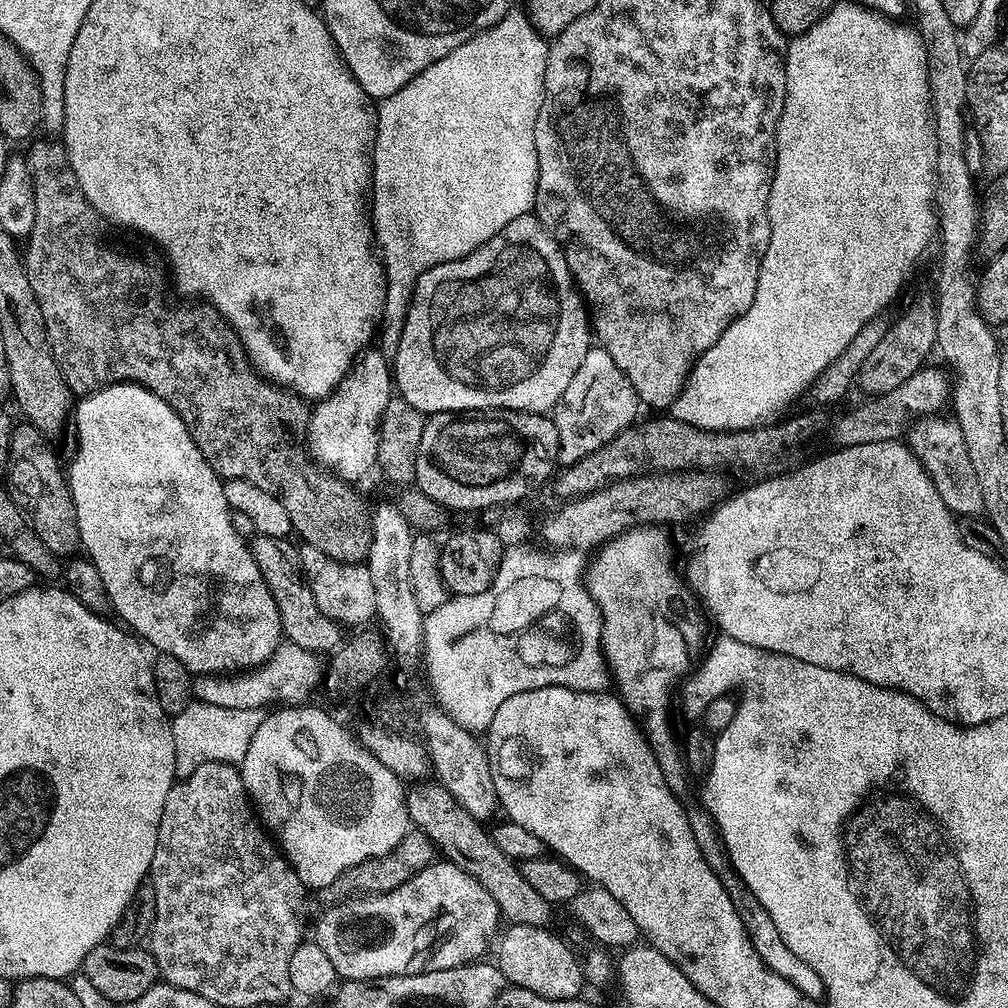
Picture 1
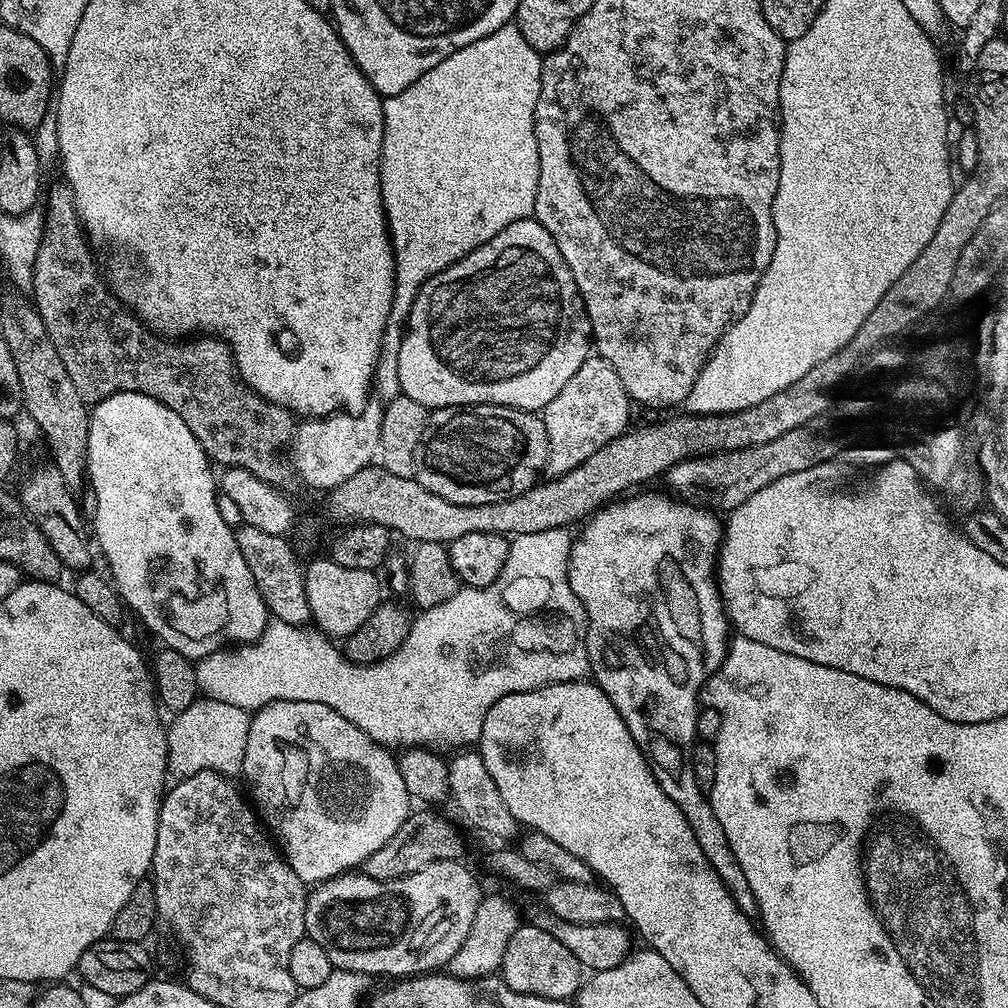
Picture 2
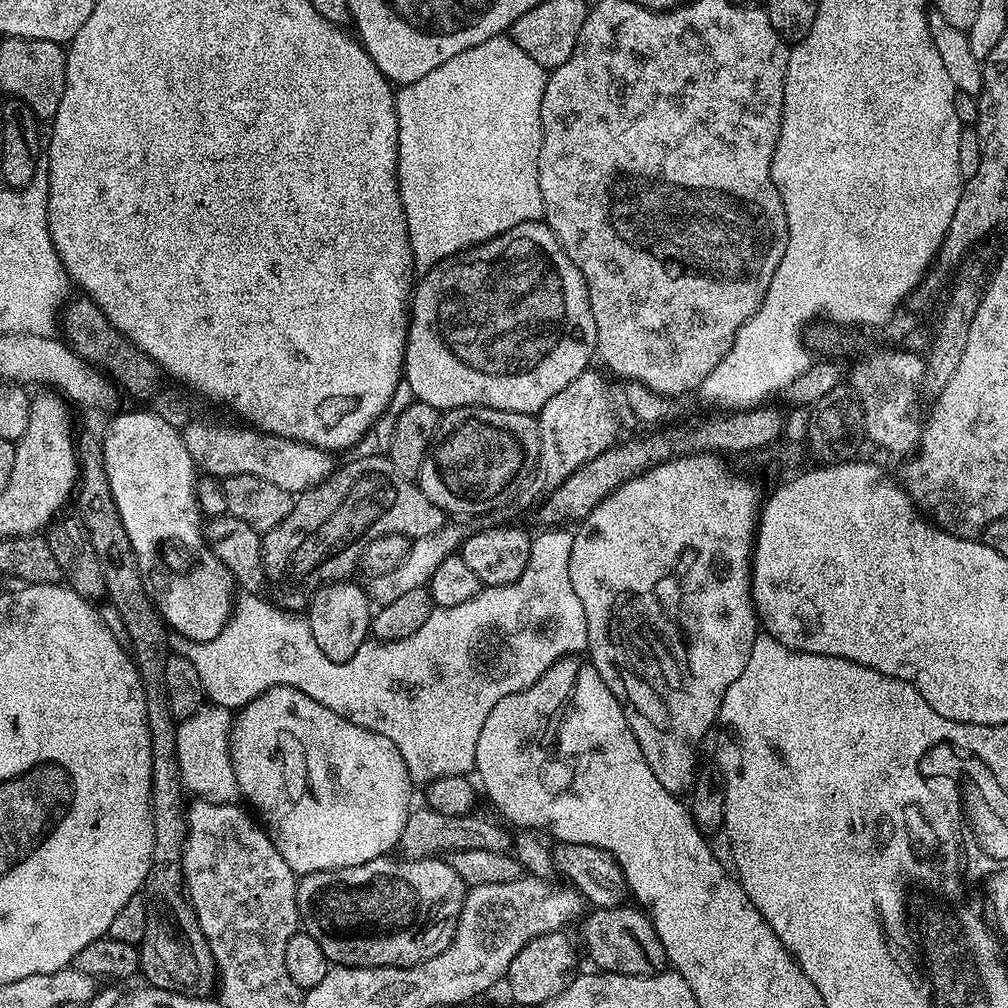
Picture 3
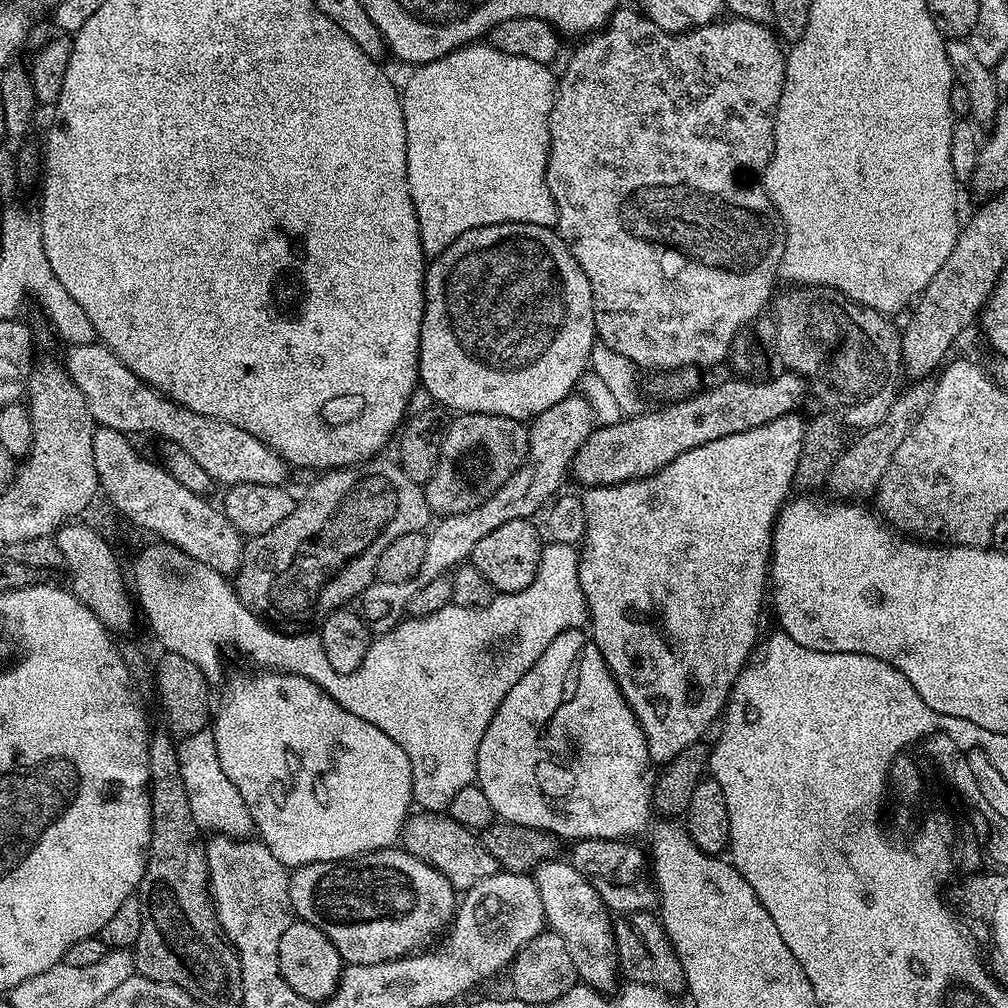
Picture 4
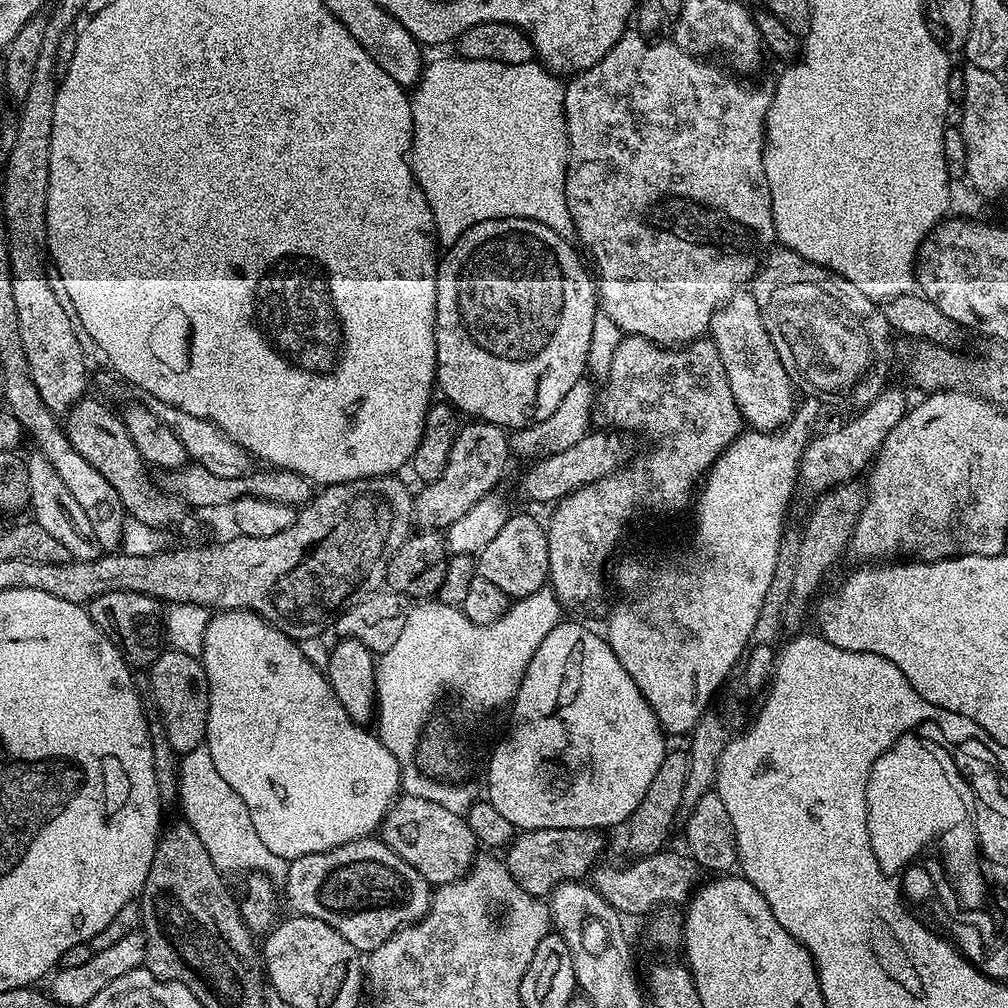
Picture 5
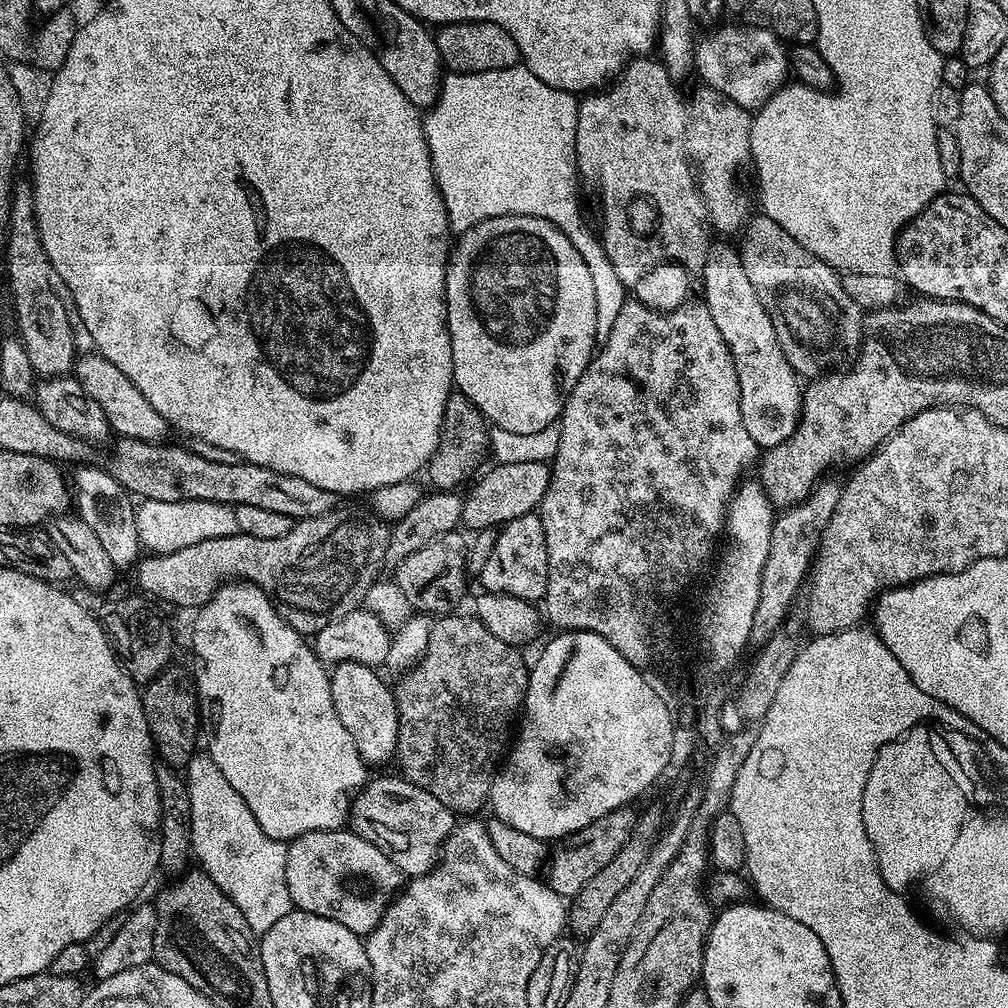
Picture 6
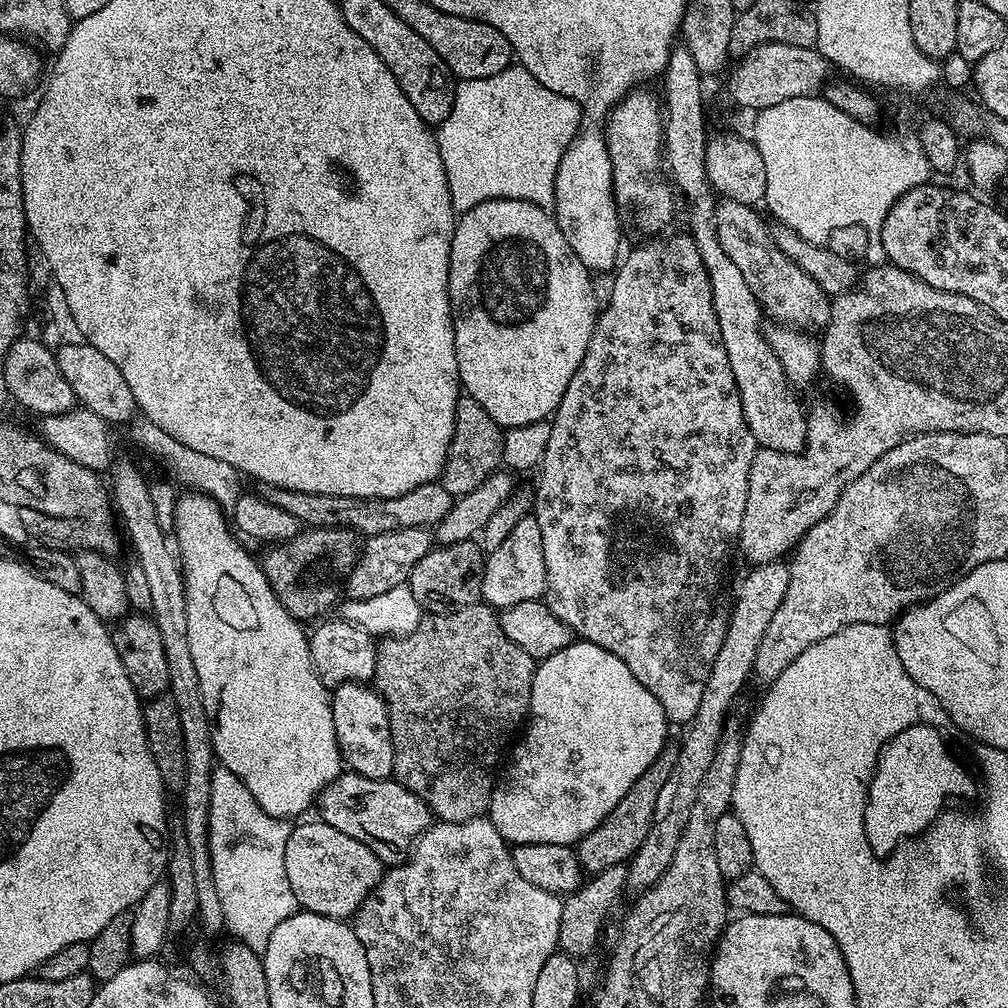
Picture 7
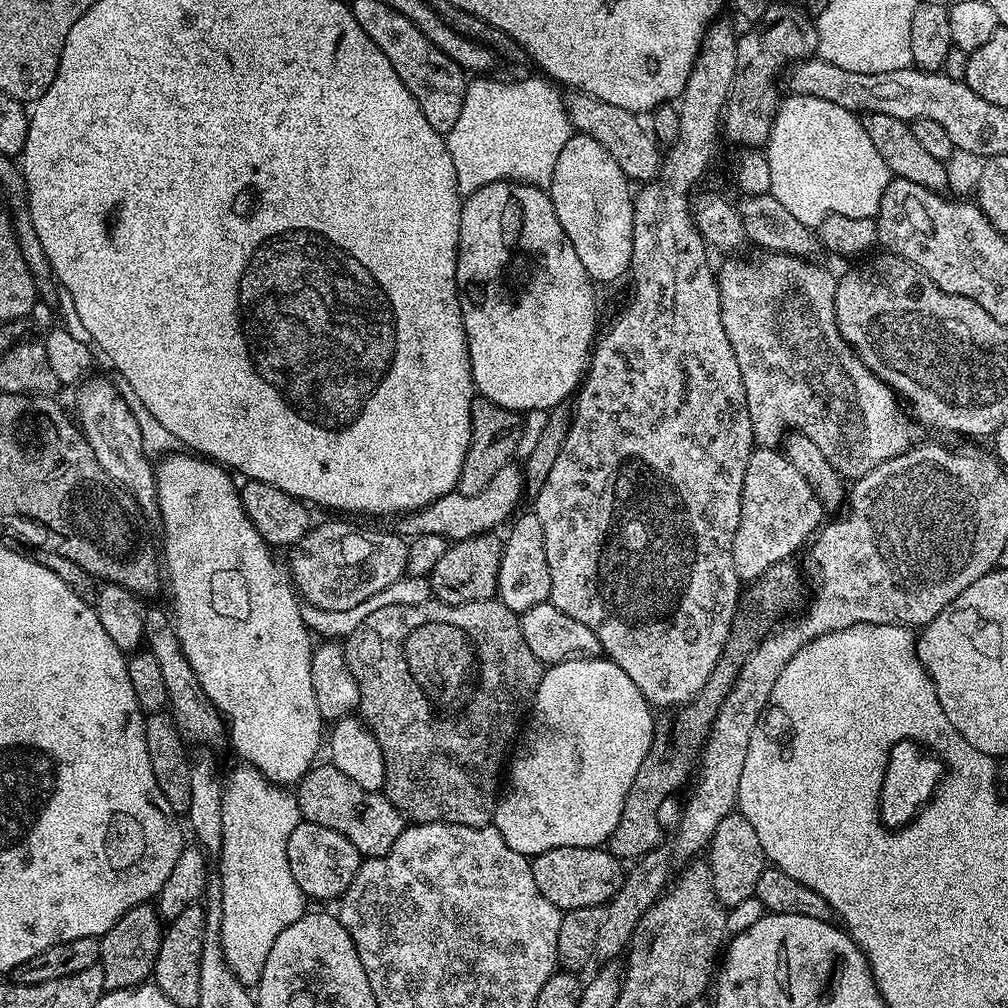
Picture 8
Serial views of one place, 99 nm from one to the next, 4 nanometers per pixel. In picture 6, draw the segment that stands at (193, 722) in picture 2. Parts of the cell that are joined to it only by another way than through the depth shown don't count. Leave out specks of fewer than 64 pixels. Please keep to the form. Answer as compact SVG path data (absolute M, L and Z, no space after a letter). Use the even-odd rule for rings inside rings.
M197 754L190 758L188 767L183 769L183 780L186 790L190 794L190 830L192 831L192 856L207 876L242 910L242 918L250 926L250 930L263 934L278 922L278 918L286 918L286 914L293 911L294 905L290 898L290 890L286 886L286 854L288 844L282 840L270 838L262 826L258 826L258 818L250 814L250 806L242 802L242 794L222 778L222 770L214 766L214 758L206 754Z

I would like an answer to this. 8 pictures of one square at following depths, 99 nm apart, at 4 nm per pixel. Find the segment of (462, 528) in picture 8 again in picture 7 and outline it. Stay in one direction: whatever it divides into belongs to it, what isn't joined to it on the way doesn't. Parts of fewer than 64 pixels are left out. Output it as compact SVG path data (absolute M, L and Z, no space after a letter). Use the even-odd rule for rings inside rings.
M438 482L414 486L398 498L350 498L342 495L310 494L306 491L292 491L269 487L265 499L287 510L303 525L315 528L351 528L361 537L367 538L407 528L428 528L434 526L451 510L453 496Z

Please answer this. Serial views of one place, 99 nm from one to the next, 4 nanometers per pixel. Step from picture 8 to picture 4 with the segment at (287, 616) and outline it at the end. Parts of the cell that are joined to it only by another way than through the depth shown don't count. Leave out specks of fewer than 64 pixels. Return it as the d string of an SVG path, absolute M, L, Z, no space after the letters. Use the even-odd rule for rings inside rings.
M260 670L257 676L248 676L240 680L232 688L232 693L224 700L224 705L219 705L214 716L214 727L211 729L214 742L218 746L218 762L222 762L222 774L238 786L238 794L246 802L250 810L255 831L264 845L282 862L285 868L295 870L304 864L314 862L330 862L331 860L351 860L353 856L362 856L365 852L376 852L380 848L391 848L401 839L404 831L404 822L410 815L413 807L412 799L412 771L410 770L410 758L406 758L406 750L390 738L390 734L382 734L378 726L370 726L370 722L350 714L350 710L342 710L330 694L326 694L310 678L295 676L293 672L273 672L271 670Z

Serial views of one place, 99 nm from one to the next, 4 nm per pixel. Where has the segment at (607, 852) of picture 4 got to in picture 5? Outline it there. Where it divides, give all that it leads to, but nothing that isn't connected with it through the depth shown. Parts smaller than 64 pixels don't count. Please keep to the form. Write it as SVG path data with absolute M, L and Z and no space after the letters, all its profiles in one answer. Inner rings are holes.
M661 850L656 853L650 853L648 856L641 856L639 858L633 859L633 864L628 864L623 868L620 864L604 864L601 863L599 867L595 869L591 873L590 880L591 883L594 885L597 892L600 892L602 894L602 898L606 898L606 902L610 902L610 906L615 910L615 912L623 914L625 917L628 916L640 916L643 914L643 912L652 912L655 913L657 910L655 908L660 908L663 906L663 904L680 904L683 905L685 901L689 899L690 893L701 883L702 880L702 869L700 867L700 861L699 860L693 860L691 856L685 854L683 851L680 852L668 852L669 850Z

